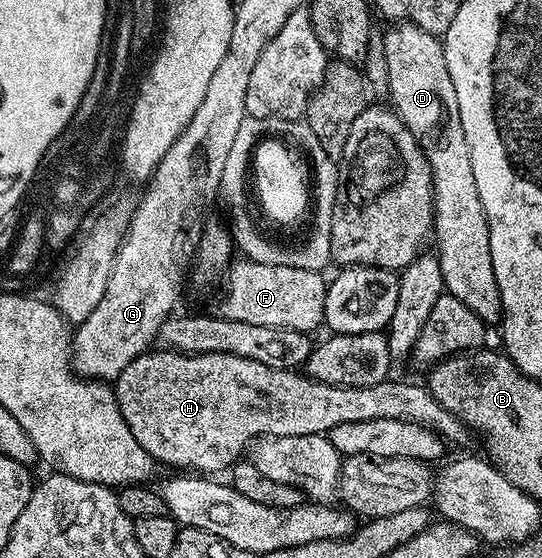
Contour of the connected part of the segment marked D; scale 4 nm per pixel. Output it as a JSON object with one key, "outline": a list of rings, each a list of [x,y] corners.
{"outline":[[[408,21],[390,27],[393,28],[386,33],[385,40],[379,43],[386,55],[388,102],[403,125],[411,129],[427,157],[427,165],[431,165],[432,238],[435,243],[437,239],[435,256],[442,271],[444,290],[463,301],[463,305],[486,325],[500,324],[501,294],[499,281],[495,281],[495,265],[491,265],[491,233],[483,201],[479,201],[479,189],[475,189],[475,173],[471,169],[467,137],[459,115],[459,97],[455,97],[451,73],[447,73],[445,44],[438,36]]]}

